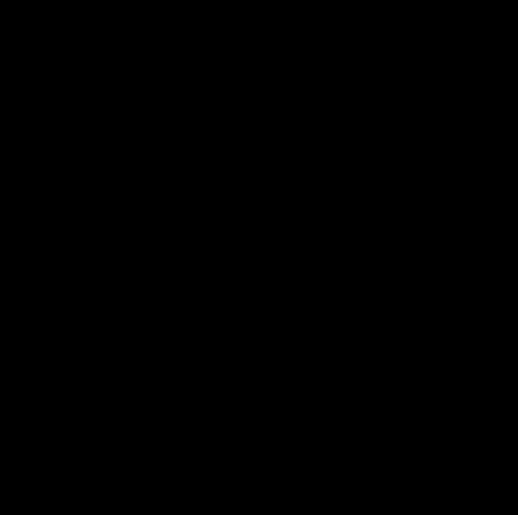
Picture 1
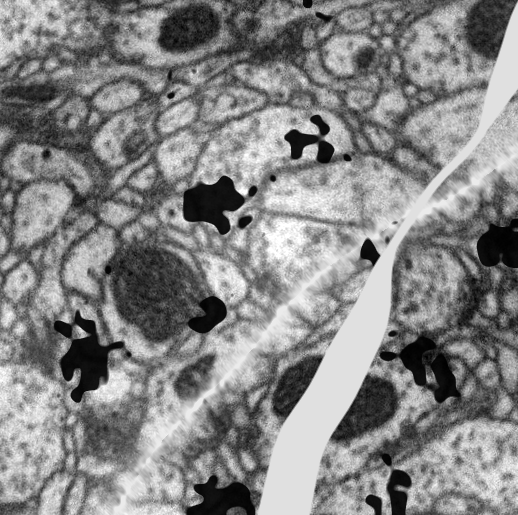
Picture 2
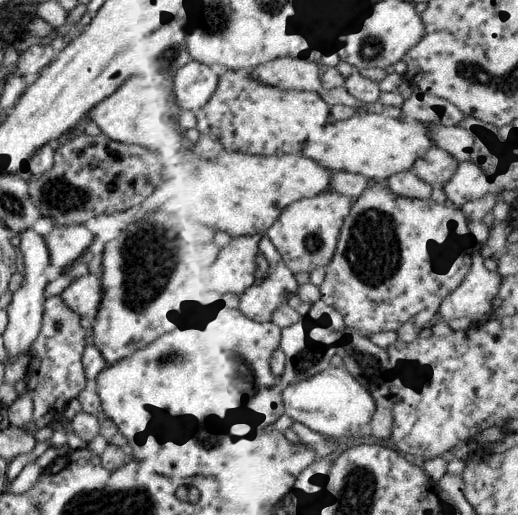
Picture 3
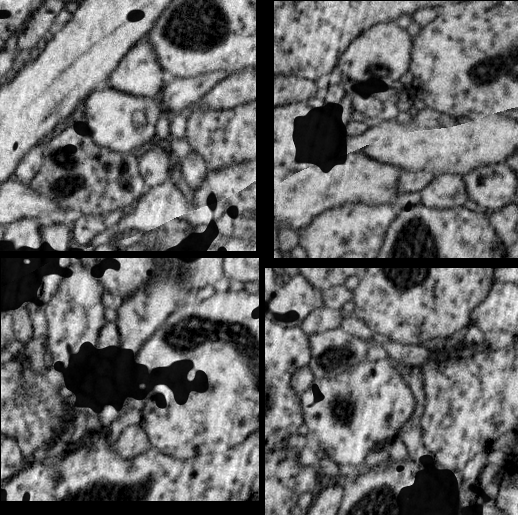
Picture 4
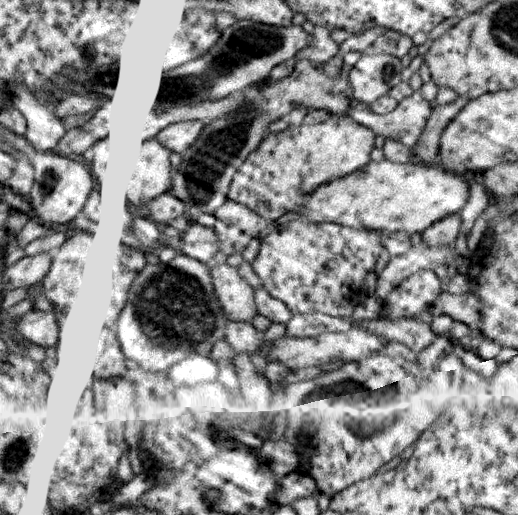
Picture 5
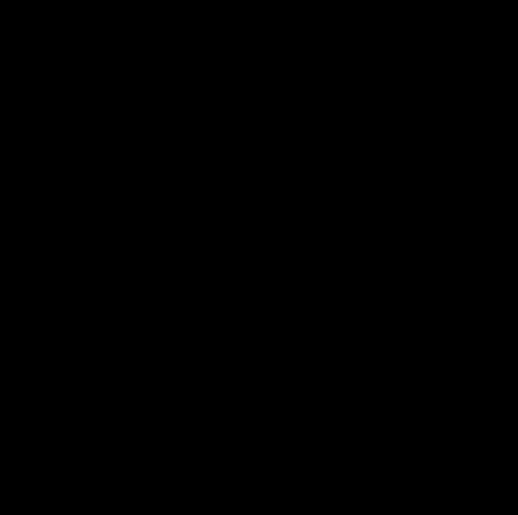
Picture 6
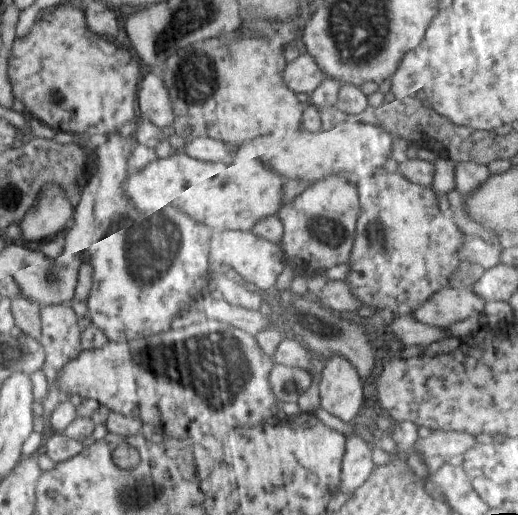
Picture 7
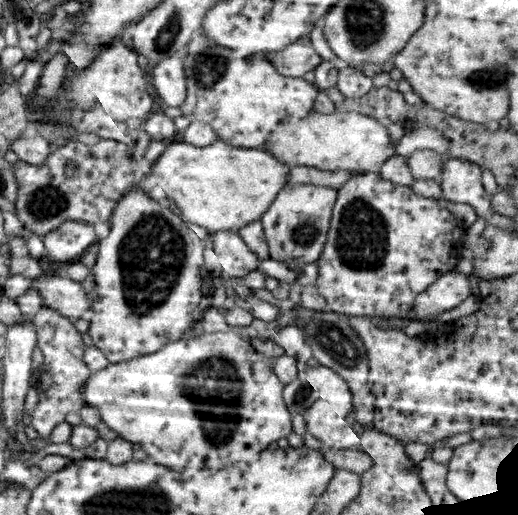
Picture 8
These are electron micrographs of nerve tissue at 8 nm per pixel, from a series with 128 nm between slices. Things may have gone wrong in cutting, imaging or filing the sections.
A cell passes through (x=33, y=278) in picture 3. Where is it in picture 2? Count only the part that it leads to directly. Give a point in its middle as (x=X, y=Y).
(x=39, y=207)

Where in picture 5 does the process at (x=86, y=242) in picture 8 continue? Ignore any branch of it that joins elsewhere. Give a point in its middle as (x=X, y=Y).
(x=105, y=360)

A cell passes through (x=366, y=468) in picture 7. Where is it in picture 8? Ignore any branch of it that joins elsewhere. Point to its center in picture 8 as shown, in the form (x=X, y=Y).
(x=343, y=487)

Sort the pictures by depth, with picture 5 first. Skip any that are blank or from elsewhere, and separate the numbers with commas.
5, 2, 4, 3, 8, 7

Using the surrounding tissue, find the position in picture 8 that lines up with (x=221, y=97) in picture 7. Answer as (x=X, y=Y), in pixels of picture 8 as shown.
(x=225, y=79)

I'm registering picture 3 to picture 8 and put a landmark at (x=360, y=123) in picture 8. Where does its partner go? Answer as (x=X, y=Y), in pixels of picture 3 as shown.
(x=367, y=128)

